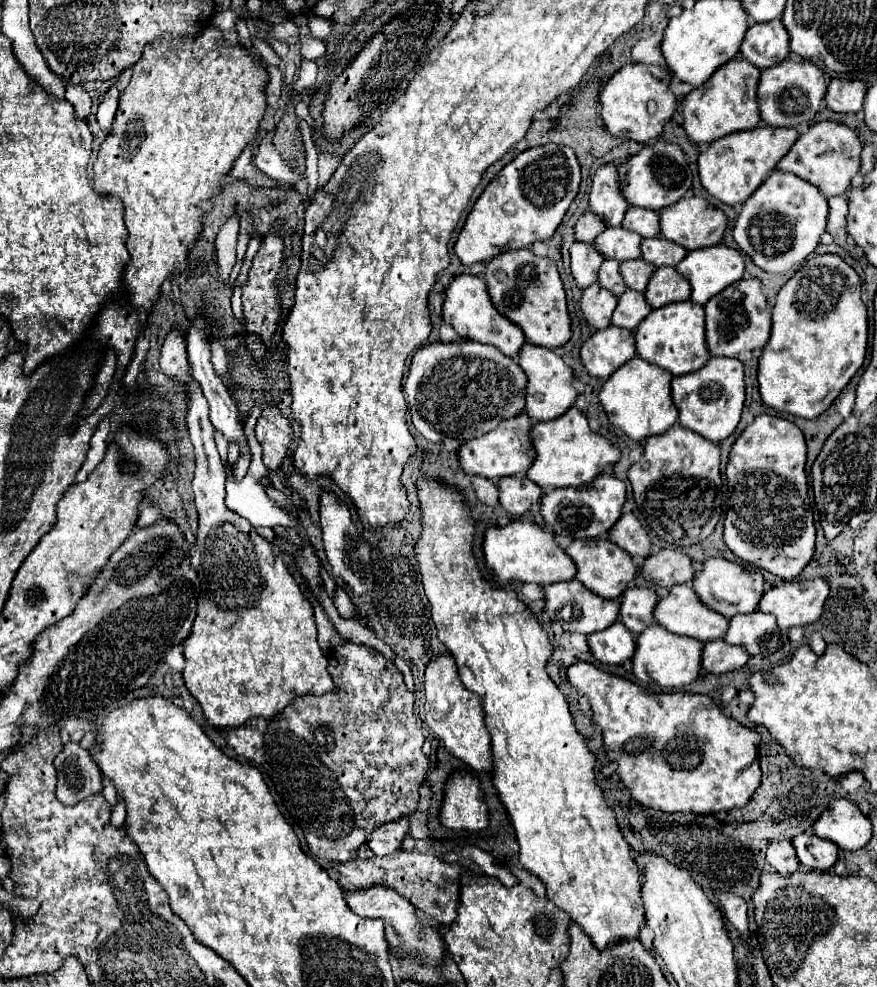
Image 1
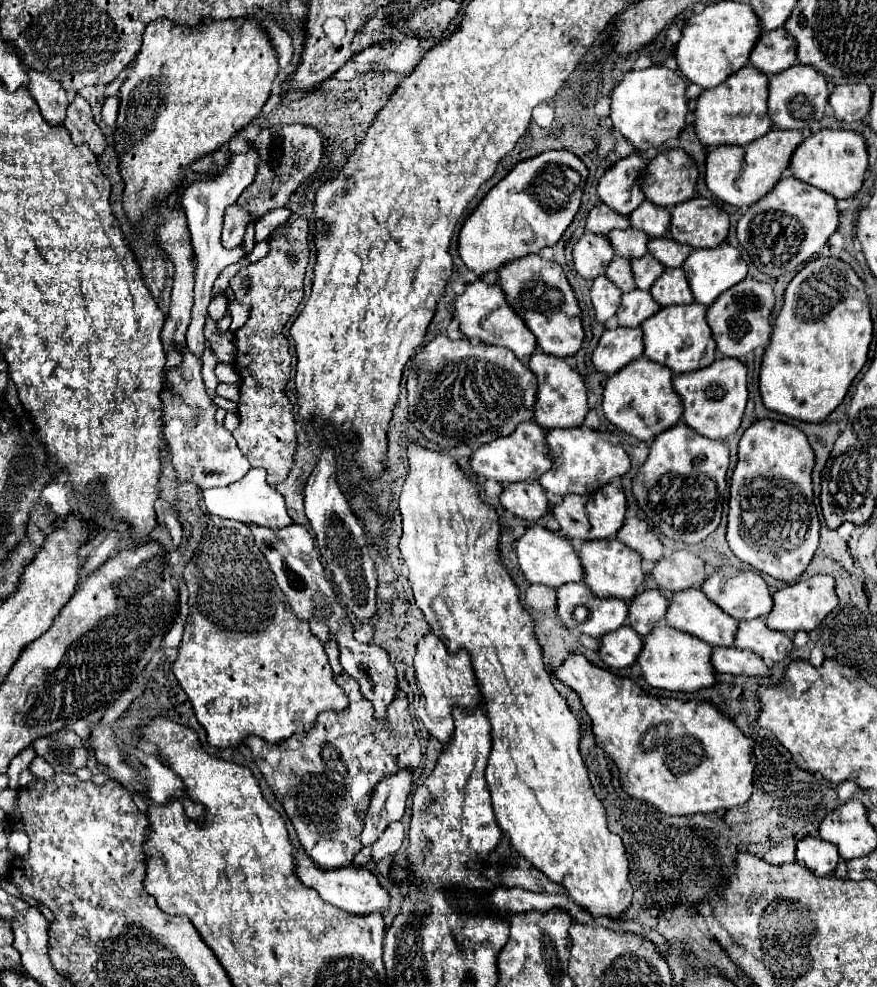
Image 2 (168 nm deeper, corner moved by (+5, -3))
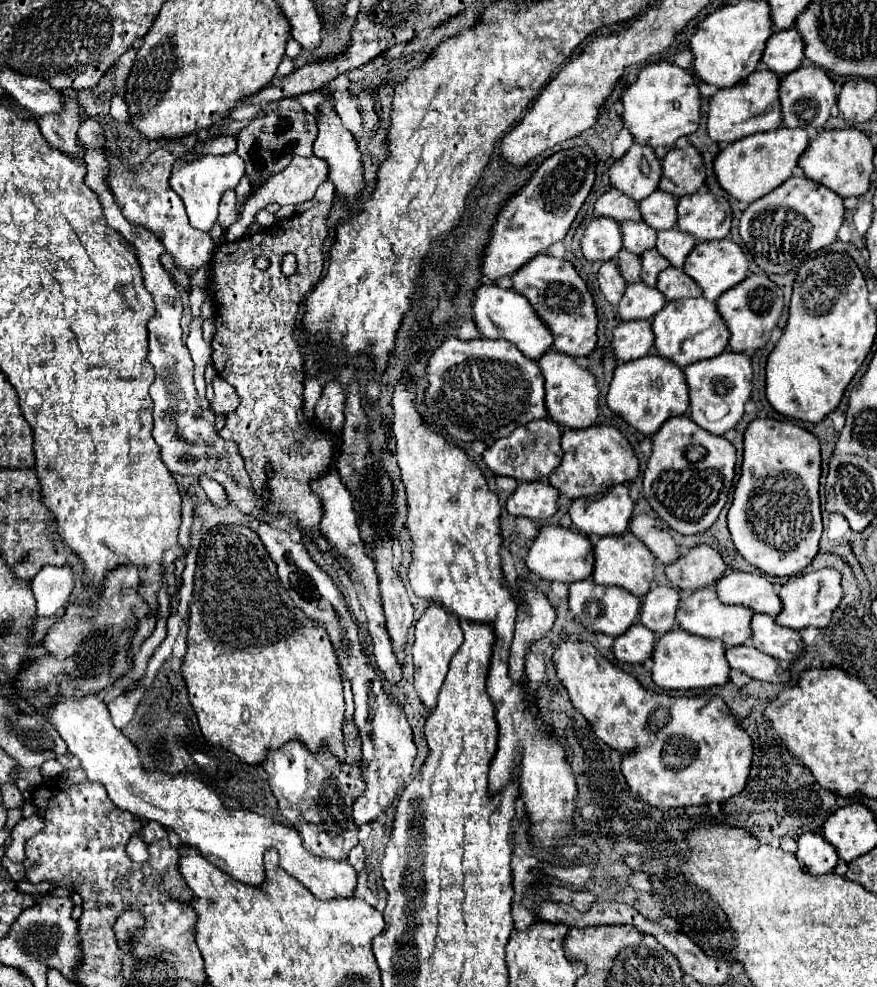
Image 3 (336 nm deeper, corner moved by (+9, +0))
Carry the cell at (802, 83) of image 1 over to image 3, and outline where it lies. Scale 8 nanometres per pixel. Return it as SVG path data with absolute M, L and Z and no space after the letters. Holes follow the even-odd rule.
M800 66L798 70L780 78L780 104L782 104L782 126L806 128L808 124L820 130L830 118L830 110L836 104L834 82L818 66Z

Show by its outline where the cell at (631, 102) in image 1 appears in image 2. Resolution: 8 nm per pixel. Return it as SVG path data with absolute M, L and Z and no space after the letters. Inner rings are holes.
M666 67L628 71L612 91L610 119L614 129L618 129L618 133L626 137L638 151L656 149L668 139L676 139L686 127L688 111L686 81L678 71Z

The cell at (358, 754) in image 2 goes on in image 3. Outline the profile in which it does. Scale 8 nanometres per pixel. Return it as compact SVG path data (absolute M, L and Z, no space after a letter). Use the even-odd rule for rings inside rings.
M352 718L344 722L344 745L347 753L344 762L340 762L336 756L330 756L326 748L314 754L306 750L306 744L300 740L288 742L278 750L268 750L268 756L262 762L262 768L268 774L270 790L278 800L278 810L302 836L304 848L314 856L332 860L346 858L348 852L358 844L358 828L352 820L352 804L366 788L360 768L360 732Z

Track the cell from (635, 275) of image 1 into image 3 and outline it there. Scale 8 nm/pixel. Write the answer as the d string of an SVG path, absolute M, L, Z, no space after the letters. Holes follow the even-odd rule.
M648 250L648 252L644 252L640 258L642 258L642 276L640 276L642 282L644 282L646 286L656 286L658 274L660 274L664 268L670 266L668 260L662 258L656 250Z

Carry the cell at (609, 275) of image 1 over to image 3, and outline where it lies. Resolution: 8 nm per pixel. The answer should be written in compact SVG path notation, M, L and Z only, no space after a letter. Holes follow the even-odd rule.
M622 248L616 256L616 264L618 264L620 274L624 276L626 284L636 282L636 272L638 272L638 280L640 280L640 256L636 256L636 254Z

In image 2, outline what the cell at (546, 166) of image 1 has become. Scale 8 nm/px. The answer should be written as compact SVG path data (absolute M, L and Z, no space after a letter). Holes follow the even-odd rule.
M544 151L532 159L520 161L486 195L486 199L478 205L478 209L466 219L460 231L460 247L458 247L464 265L480 277L488 271L498 271L500 267L504 267L514 259L538 253L542 247L556 245L580 209L586 179L588 179L586 165L570 151Z

